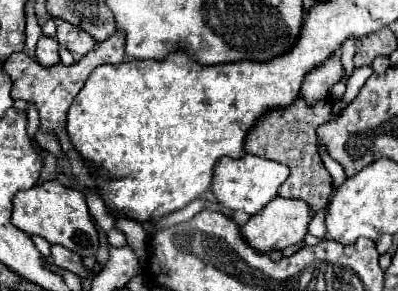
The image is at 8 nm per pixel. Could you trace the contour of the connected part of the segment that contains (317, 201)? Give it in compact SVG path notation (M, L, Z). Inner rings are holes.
M299 98L289 110L281 110L281 114L269 114L265 120L257 122L257 126L249 132L245 140L245 152L263 156L281 164L287 164L291 176L281 186L281 196L285 198L301 198L313 206L313 210L321 210L331 194L331 176L323 166L323 160L317 152L317 136L315 130L325 120L331 120L331 102L319 102L317 106L305 106L305 100Z

